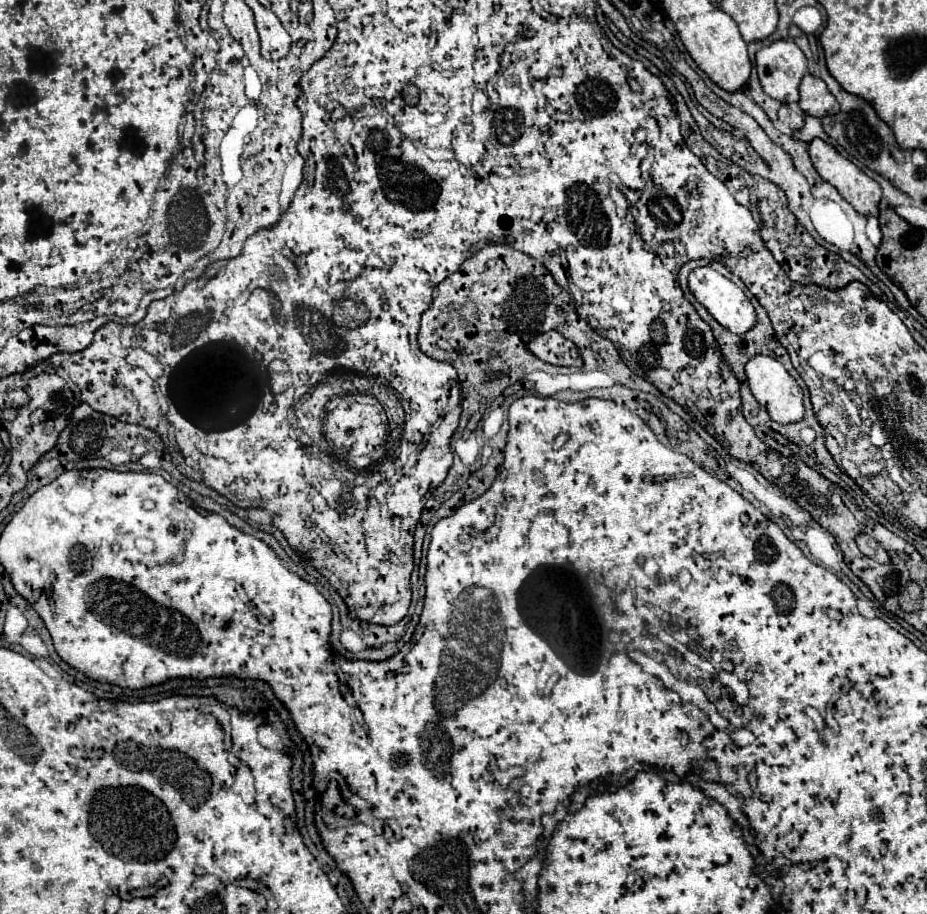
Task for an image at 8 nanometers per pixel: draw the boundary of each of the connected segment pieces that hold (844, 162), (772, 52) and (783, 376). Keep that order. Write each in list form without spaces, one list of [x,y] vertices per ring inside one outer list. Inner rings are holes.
[[[813,138],[813,140],[807,144],[807,152],[809,152],[811,162],[813,162],[815,170],[819,172],[819,176],[821,176],[823,180],[827,180],[829,184],[833,184],[833,186],[837,188],[837,192],[839,192],[859,214],[877,216],[879,202],[881,202],[881,186],[879,186],[873,178],[869,178],[865,172],[861,172],[851,160],[847,160],[845,156],[841,156],[835,146],[823,142],[821,138]]]
[[[777,40],[755,54],[763,92],[781,104],[799,100],[799,82],[807,74],[807,58],[793,40]]]
[[[759,354],[759,356],[755,356],[755,358],[751,358],[747,362],[745,374],[747,374],[747,382],[749,382],[749,388],[751,388],[753,396],[769,412],[771,420],[775,420],[779,424],[793,424],[793,422],[799,422],[805,416],[803,392],[801,392],[799,384],[793,380],[793,376],[785,370],[785,366],[779,360]]]

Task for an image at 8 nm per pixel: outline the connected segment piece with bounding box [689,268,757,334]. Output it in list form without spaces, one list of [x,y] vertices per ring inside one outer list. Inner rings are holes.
[[[697,268],[697,270],[693,270],[689,274],[689,288],[695,294],[695,298],[709,310],[709,314],[723,328],[727,328],[729,332],[745,334],[755,326],[757,314],[755,314],[755,308],[749,302],[749,298],[745,296],[745,292],[737,284],[733,284],[729,278],[721,276],[717,270],[713,270],[713,268]]]

